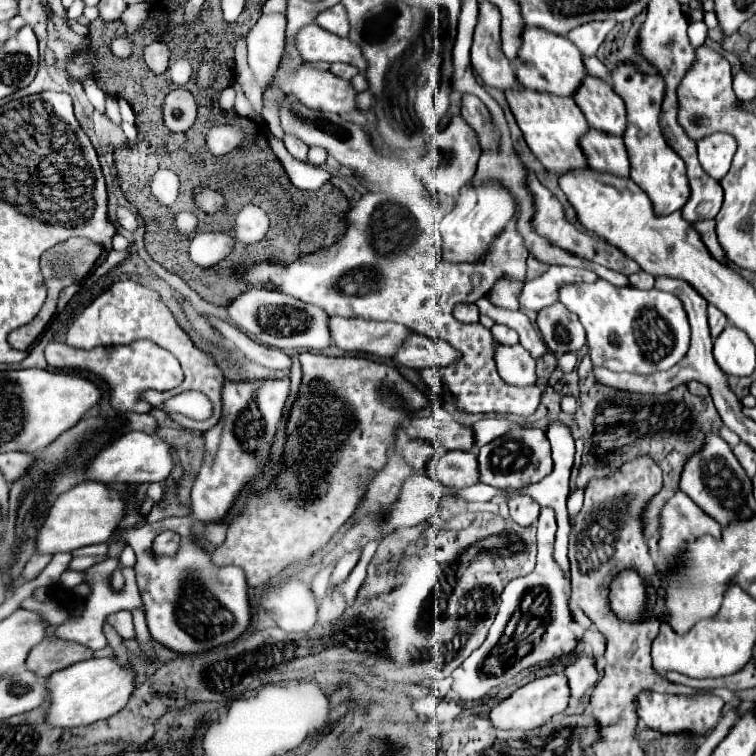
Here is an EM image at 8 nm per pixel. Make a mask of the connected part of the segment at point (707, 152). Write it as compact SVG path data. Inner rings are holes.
M717 133L717 135L701 139L697 143L697 151L699 151L699 163L701 163L703 171L709 177L719 181L729 171L735 143L733 143L731 135Z

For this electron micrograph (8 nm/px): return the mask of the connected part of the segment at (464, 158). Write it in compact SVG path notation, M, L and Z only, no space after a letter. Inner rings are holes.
M453 115L451 119L459 121L459 123L449 123L445 129L441 129L435 135L435 147L439 151L437 167L429 169L429 173L421 173L421 181L425 183L425 187L433 195L451 195L451 197L457 197L459 189L475 175L477 159L481 155L481 147L477 143L477 133L465 123L465 119L461 115ZM431 177L433 177L433 185L431 185Z

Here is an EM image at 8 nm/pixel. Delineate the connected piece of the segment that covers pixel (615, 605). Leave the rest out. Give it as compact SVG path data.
M635 569L619 571L609 583L609 607L625 623L649 619L647 583Z

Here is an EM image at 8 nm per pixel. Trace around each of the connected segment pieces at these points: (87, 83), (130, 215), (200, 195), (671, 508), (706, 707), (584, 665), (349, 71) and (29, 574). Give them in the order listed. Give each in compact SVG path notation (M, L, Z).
M89 77L83 82L83 87L94 108L101 113L105 113L104 93L99 89L96 81Z
M121 207L121 209L117 211L117 223L119 223L123 229L127 229L127 231L133 233L133 231L139 227L139 217L137 217L137 213L133 213L131 209Z
M203 189L203 191L197 191L197 197L195 197L197 205L205 211L205 213L215 213L223 207L223 195L213 191L213 189Z
M677 491L661 511L661 541L659 541L659 573L667 571L677 551L681 551L683 543L689 539L697 539L699 535L721 535L721 525L705 515L701 507L693 503L683 491Z
M647 689L637 695L639 721L647 727L653 727L665 733L673 733L673 731L707 733L711 727L717 725L723 705L725 705L723 699L713 695L699 695L699 697L697 695L665 695L665 693L653 693Z
M577 657L565 667L565 677L569 681L571 695L585 695L597 683L597 669L591 657Z
M331 63L331 69L329 71L333 75L337 75L337 77L341 77L341 79L353 79L359 73L357 67L347 65L347 63Z
M33 555L33 559L29 559L29 563L23 569L23 579L25 581L35 579L47 567L49 561L51 561L51 555Z

